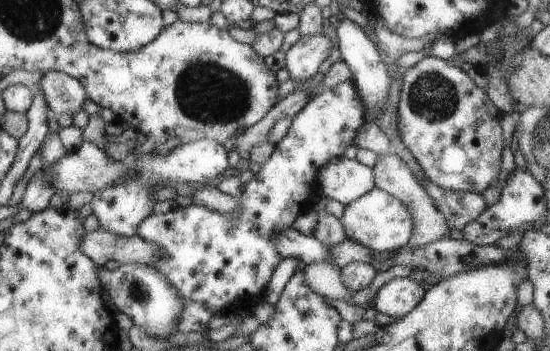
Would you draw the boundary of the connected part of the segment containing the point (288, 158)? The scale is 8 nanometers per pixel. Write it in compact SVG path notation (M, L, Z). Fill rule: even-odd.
M350 77L347 80L334 85L331 89L326 89L319 93L319 95L315 95L305 107L300 108L300 111L295 114L293 118L291 127L289 127L289 131L287 131L287 135L274 146L274 151L272 152L269 161L265 161L261 166L261 169L251 177L251 181L247 181L247 183L243 185L243 192L241 195L238 195L239 209L237 209L237 211L221 213L220 211L209 209L209 207L191 204L188 207L178 205L175 209L165 214L145 217L145 219L141 221L141 225L139 225L139 229L137 229L137 234L143 237L147 243L151 243L151 245L155 245L155 247L161 247L161 253L165 253L165 255L161 255L161 257L157 259L157 263L154 265L155 269L157 269L159 273L165 275L165 279L179 291L179 295L183 295L183 299L187 299L187 302L196 302L201 303L201 305L207 305L207 309L211 311L211 315L213 316L218 313L239 313L243 312L245 309L251 312L250 310L253 310L254 307L263 300L264 292L271 279L271 275L273 275L273 271L275 271L275 267L277 267L277 265L281 263L281 260L284 259L284 257L281 257L281 253L277 251L277 247L275 247L275 243L273 243L273 237L279 235L283 229L292 227L294 221L301 215L301 212L310 206L312 198L319 192L317 181L319 169L321 169L327 161L331 161L332 158L338 158L344 155L344 151L353 144L353 141L359 133L359 129L365 123L364 115L365 105L363 105L363 99L361 99L361 95L359 95L359 91L357 91L356 82Z

